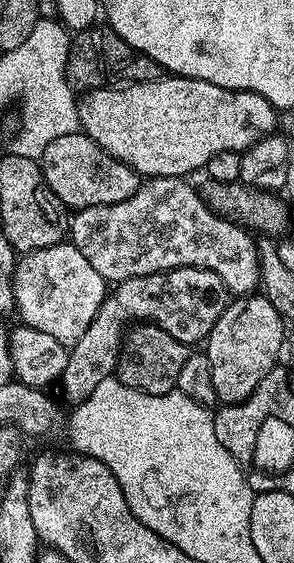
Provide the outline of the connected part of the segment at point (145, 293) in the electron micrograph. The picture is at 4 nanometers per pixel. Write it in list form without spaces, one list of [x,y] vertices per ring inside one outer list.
[[[179,267],[123,279],[105,294],[94,321],[90,321],[90,329],[86,329],[86,333],[82,333],[82,337],[71,344],[66,369],[62,369],[58,384],[59,390],[64,390],[65,401],[68,405],[86,401],[86,397],[90,397],[90,393],[94,393],[102,381],[113,378],[116,363],[120,359],[120,346],[126,334],[124,323],[157,323],[178,341],[189,345],[203,344],[229,302],[230,293],[222,277],[210,269]]]

